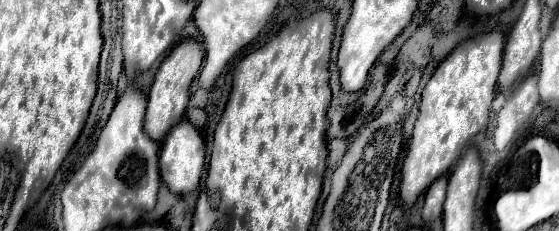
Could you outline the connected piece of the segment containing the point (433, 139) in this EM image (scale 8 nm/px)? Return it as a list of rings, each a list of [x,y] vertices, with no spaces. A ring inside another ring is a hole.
[[[498,31],[468,39],[460,43],[430,77],[422,93],[414,135],[410,139],[408,155],[402,165],[400,199],[406,209],[416,203],[416,199],[430,187],[432,181],[450,171],[450,167],[460,159],[468,139],[486,127],[490,117],[490,103],[494,99],[496,81],[500,75],[502,49],[504,35]]]

